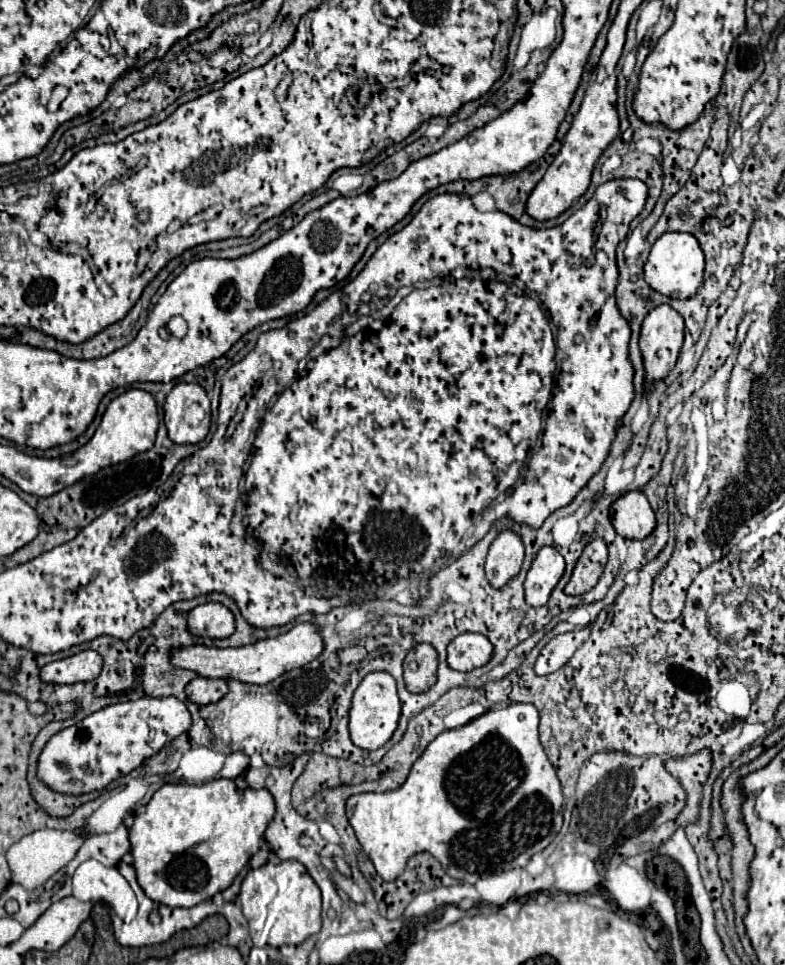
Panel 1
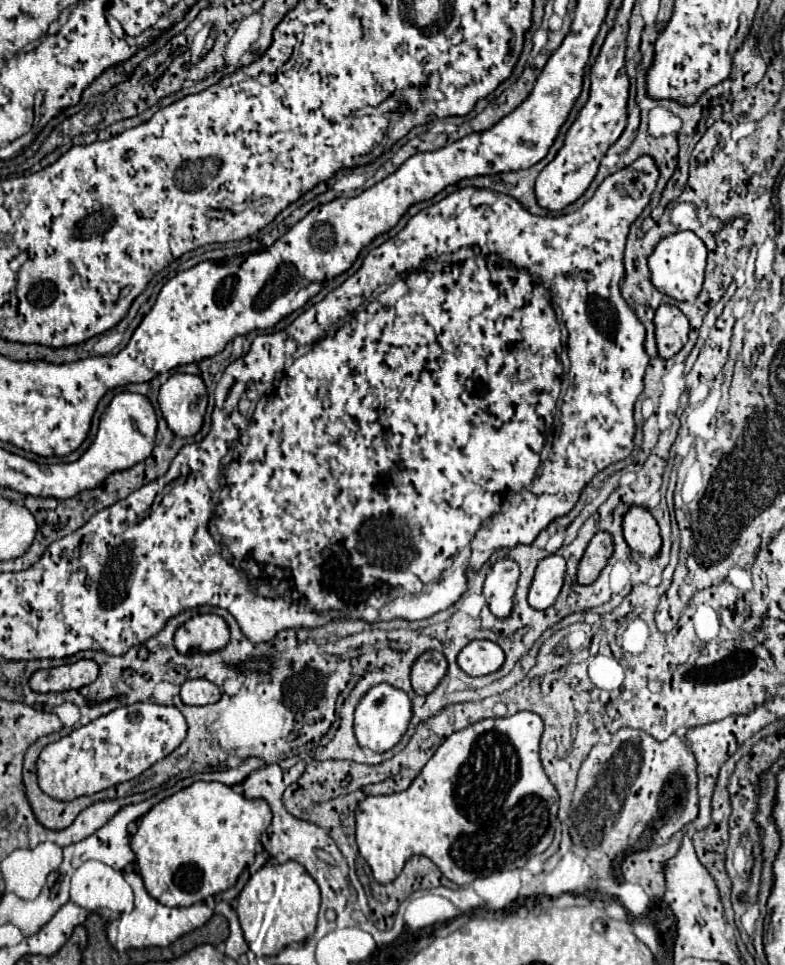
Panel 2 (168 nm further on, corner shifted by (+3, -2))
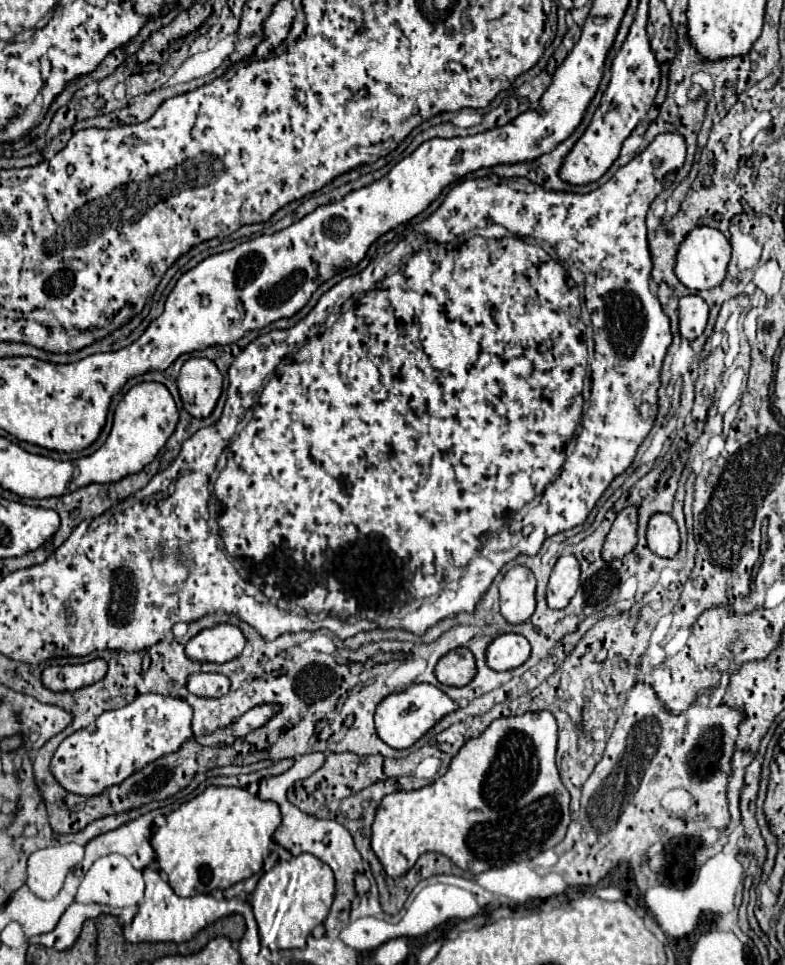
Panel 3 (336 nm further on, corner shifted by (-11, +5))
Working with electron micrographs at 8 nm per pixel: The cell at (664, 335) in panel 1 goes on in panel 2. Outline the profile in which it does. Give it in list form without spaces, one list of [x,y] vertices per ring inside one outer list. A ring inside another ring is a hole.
[[[663,304],[655,312],[655,338],[661,358],[673,358],[687,342],[689,320],[687,316],[671,304]]]

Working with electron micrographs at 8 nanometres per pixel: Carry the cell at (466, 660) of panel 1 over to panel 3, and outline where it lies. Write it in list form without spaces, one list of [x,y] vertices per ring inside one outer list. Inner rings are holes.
[[[503,633],[487,647],[487,665],[495,671],[509,671],[527,661],[531,645],[523,635]]]

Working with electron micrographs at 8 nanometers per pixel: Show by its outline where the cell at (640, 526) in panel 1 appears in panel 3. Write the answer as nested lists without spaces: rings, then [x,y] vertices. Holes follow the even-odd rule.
[[[655,513],[647,525],[647,545],[659,557],[675,557],[679,551],[677,523],[669,513]]]

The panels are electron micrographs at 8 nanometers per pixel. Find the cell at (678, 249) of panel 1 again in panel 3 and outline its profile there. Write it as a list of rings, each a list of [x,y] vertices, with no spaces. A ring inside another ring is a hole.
[[[705,225],[695,227],[693,231],[687,233],[687,237],[679,245],[677,261],[675,261],[675,275],[691,291],[713,289],[725,279],[729,259],[731,259],[731,245],[721,231],[717,231],[713,227],[705,227]]]

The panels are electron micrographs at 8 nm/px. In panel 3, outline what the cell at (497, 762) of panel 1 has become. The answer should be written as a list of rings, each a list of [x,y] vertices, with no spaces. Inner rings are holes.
[[[547,711],[495,719],[479,737],[471,737],[451,759],[449,769],[431,785],[415,791],[395,791],[383,797],[375,821],[371,847],[389,877],[405,875],[419,855],[437,851],[463,871],[479,875],[513,861],[533,859],[543,849],[555,847],[569,827],[569,793],[555,765],[557,719]]]

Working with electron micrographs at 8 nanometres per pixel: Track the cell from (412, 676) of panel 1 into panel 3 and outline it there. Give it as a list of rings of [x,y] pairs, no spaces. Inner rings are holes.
[[[457,647],[445,653],[435,665],[435,677],[443,685],[463,687],[473,679],[473,675],[475,675],[475,657],[465,647]]]

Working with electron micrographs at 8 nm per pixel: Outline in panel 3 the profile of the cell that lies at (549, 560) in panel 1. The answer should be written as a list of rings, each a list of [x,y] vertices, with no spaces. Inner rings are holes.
[[[565,553],[557,559],[549,585],[547,585],[547,605],[551,609],[563,609],[575,595],[579,587],[579,563],[575,555]]]

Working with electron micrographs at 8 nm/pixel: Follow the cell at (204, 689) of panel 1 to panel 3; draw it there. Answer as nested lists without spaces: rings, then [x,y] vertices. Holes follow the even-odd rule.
[[[193,673],[187,689],[197,697],[223,697],[229,691],[229,679],[223,673]]]

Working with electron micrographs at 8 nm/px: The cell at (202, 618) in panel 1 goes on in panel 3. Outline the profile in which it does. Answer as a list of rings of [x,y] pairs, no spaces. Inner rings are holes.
[[[219,623],[191,637],[185,647],[185,653],[193,661],[225,663],[241,655],[243,647],[245,647],[245,637],[241,629],[231,623]]]

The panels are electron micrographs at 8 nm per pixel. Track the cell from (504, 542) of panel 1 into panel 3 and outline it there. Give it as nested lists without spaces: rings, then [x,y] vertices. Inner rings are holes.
[[[515,565],[499,583],[501,613],[509,623],[523,623],[535,611],[535,577],[529,567]]]

